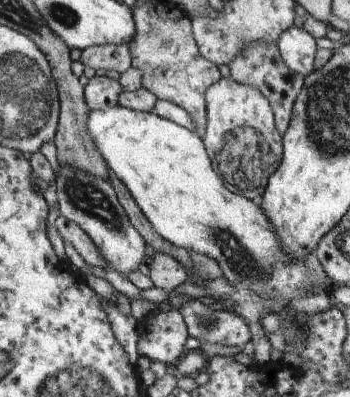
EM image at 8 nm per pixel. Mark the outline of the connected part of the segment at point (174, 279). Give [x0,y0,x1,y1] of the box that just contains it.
[151,252,190,293]

